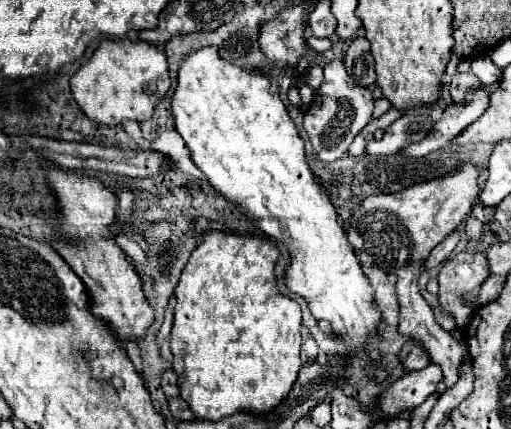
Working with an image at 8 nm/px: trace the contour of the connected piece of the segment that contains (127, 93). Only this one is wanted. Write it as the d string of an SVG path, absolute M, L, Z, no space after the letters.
M101 41L91 59L71 77L71 91L83 113L103 125L121 125L127 119L147 121L171 87L165 53L145 41Z

